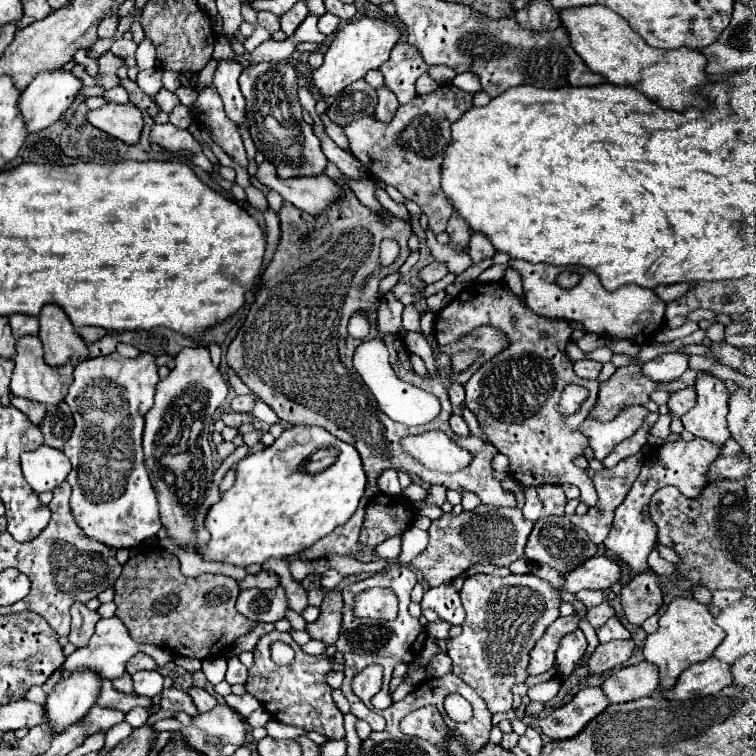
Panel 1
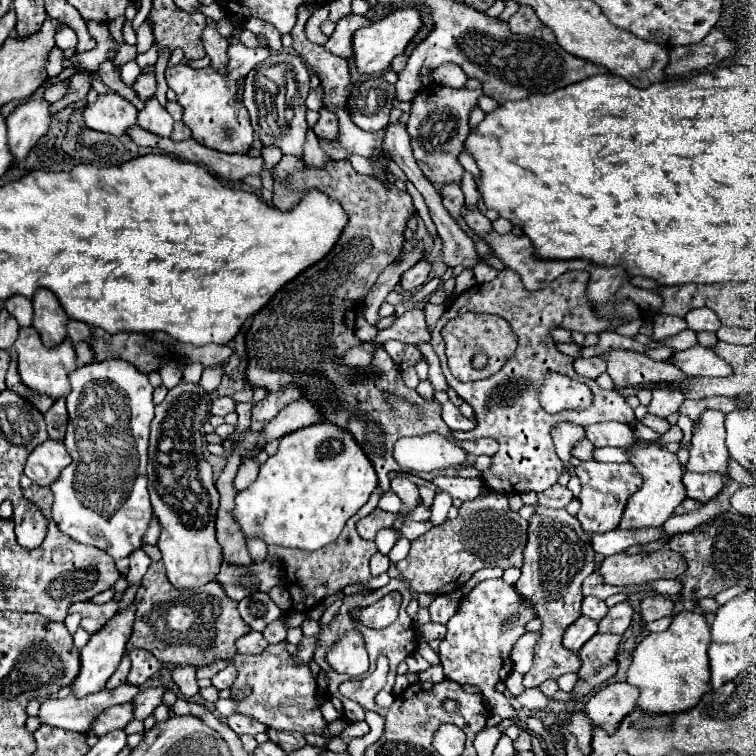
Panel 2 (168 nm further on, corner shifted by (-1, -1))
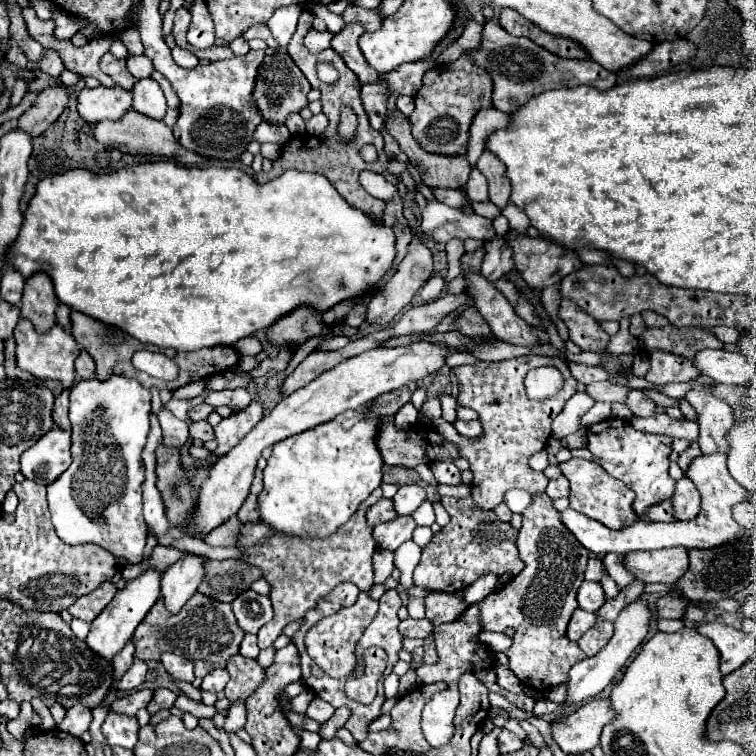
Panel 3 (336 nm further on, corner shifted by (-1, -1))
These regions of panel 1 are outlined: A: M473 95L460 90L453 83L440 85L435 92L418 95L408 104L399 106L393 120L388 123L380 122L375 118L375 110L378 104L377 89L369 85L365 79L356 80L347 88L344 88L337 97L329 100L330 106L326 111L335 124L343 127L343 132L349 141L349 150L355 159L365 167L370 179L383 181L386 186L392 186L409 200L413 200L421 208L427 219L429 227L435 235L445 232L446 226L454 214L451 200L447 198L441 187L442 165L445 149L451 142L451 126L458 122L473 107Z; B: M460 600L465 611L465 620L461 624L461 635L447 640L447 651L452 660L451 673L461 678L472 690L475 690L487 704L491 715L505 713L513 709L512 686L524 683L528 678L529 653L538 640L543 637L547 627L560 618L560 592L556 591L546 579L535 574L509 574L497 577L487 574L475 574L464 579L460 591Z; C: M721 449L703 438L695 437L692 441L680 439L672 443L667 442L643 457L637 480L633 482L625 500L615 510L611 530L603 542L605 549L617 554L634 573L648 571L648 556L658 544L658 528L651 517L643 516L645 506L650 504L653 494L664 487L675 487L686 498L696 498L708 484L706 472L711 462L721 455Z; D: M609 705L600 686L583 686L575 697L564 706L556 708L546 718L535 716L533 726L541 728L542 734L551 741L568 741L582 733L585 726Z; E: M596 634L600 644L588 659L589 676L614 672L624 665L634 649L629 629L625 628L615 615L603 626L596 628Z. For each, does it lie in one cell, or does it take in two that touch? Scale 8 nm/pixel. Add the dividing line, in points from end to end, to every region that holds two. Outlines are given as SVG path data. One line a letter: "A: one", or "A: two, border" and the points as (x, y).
A: two, border (373, 115), (359, 117), (348, 122), (343, 127)
B: one
C: one
D: one
E: two, border (629, 639), (610, 639), (600, 643)

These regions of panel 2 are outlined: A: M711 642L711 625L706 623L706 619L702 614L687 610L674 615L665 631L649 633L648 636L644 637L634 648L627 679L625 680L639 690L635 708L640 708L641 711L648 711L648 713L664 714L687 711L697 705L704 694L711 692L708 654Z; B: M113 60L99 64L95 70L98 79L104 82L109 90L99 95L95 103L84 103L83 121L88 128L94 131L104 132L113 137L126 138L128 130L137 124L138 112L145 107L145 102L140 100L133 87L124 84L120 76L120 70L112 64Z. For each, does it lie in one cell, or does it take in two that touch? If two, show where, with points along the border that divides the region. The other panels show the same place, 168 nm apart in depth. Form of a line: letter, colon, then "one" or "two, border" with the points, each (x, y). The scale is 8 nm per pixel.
A: one
B: two, border (109, 90), (111, 89), (123, 96), (138, 110)

